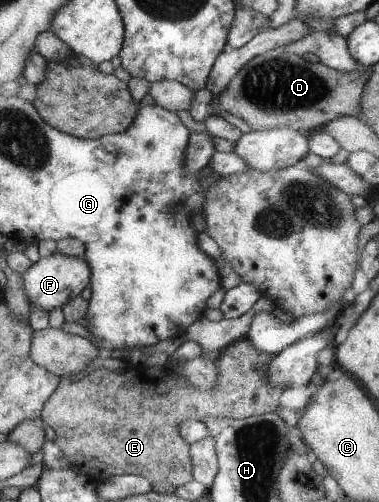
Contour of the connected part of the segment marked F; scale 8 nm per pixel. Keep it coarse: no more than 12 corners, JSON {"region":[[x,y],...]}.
{"region":[[84,256],[40,258],[20,284],[30,305],[50,313],[90,286]]}

